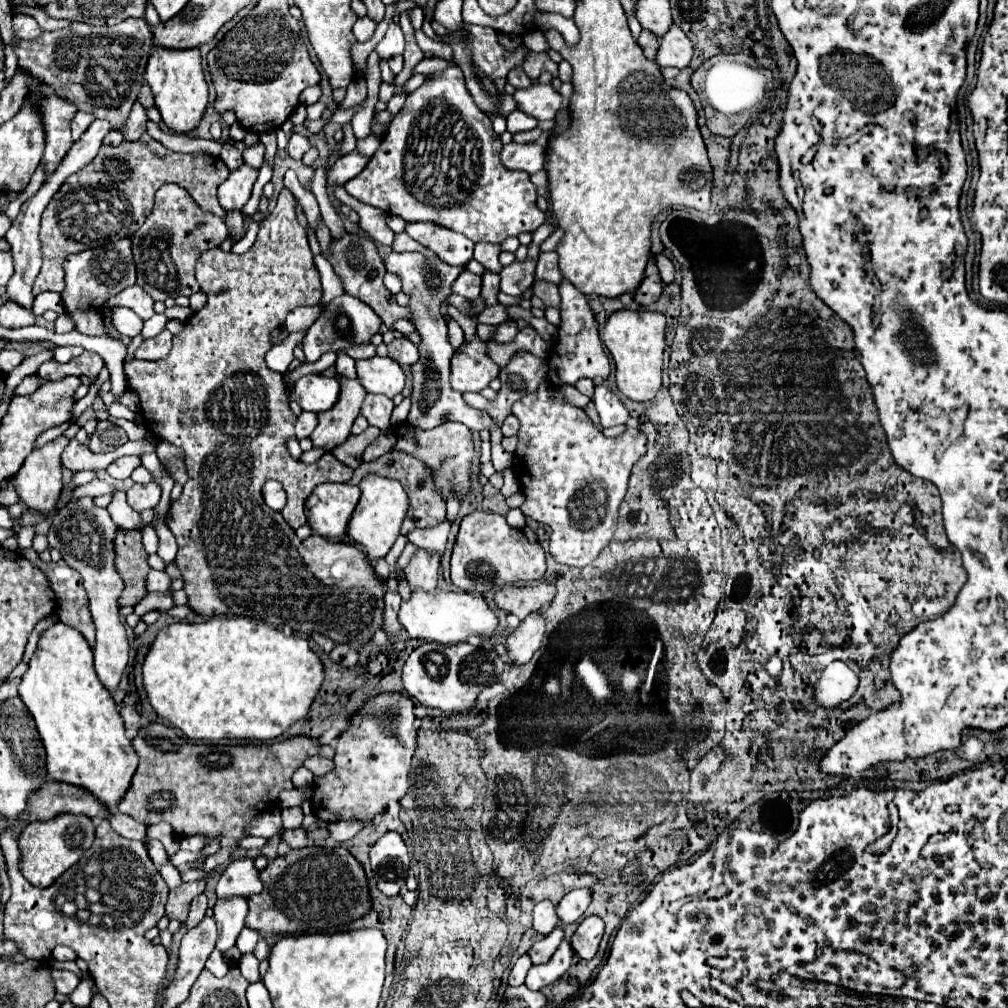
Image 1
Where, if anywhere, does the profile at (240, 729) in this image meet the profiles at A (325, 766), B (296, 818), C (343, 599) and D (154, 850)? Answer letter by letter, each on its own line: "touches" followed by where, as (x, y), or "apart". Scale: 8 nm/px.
A: apart
B: apart
C: touches (249, 618)
D: apart

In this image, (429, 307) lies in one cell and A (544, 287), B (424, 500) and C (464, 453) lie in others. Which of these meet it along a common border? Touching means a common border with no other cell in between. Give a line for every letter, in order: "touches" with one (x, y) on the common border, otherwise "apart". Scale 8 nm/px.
A: apart
B: apart
C: touches (439, 425)

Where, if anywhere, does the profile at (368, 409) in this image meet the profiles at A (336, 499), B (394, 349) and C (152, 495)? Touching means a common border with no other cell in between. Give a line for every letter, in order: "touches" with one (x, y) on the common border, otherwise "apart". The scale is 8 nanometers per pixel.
A: apart
B: apart
C: apart

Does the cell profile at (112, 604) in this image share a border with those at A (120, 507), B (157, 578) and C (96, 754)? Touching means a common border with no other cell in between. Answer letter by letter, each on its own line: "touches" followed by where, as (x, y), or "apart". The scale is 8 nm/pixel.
A: touches (112, 518)
B: apart
C: touches (97, 675)

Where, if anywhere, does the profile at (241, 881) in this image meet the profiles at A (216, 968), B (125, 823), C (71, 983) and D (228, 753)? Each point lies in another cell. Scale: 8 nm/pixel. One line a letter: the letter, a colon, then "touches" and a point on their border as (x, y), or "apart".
A: apart
B: apart
C: apart
D: touches (226, 865)

